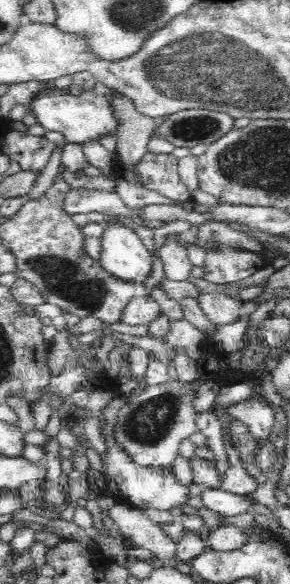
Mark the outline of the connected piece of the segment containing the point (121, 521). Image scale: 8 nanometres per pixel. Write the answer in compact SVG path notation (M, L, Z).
M115 503L109 510L116 527L124 537L132 539L132 545L138 549L149 549L153 558L171 560L176 555L177 542L172 541L160 524L152 521L142 508L129 503Z

